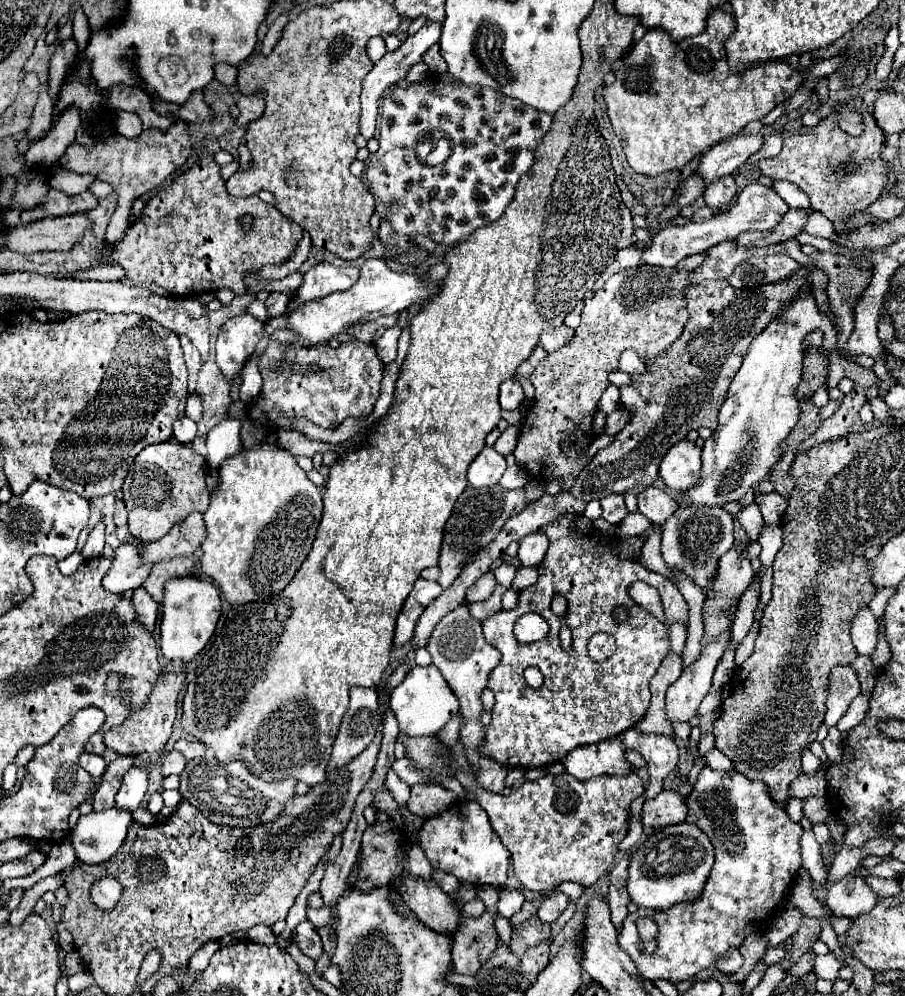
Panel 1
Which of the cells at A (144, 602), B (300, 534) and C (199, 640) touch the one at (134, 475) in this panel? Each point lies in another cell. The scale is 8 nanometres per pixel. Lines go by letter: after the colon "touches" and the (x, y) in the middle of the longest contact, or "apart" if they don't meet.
A: apart
B: touches (208, 503)
C: apart

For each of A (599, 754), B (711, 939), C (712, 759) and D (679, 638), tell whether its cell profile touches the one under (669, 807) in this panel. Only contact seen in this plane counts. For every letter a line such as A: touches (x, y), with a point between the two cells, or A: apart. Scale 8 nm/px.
A: apart
B: touches (687, 808)
C: apart
D: apart

